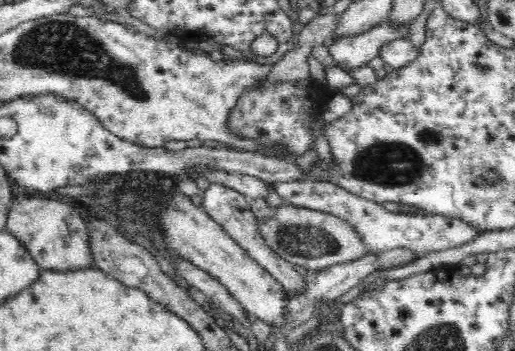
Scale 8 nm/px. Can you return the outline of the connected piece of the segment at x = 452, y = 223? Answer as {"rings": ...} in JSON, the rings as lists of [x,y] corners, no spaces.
{"rings":[[[276,181],[271,183],[271,188],[286,205],[328,211],[348,219],[360,231],[360,234],[364,235],[366,243],[370,245],[370,249],[374,253],[393,248],[406,248],[413,254],[421,256],[429,252],[460,248],[460,246],[472,242],[474,238],[480,238],[480,236],[493,231],[460,217],[432,213],[428,213],[426,216],[401,212],[392,213],[387,211],[382,204],[358,198],[347,190],[323,182]]]}

